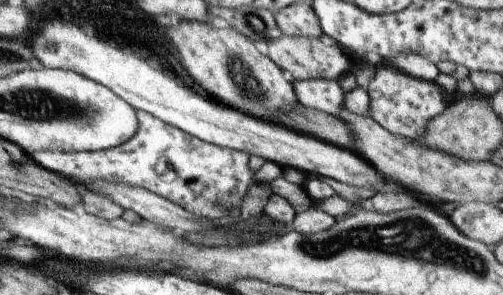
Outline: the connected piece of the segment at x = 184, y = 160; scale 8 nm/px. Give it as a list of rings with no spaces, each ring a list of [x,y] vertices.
[[[136,110],[137,132],[121,146],[95,152],[25,153],[35,164],[68,180],[105,180],[142,188],[205,219],[229,216],[229,208],[241,208],[246,191],[256,182],[249,169],[250,155],[189,136],[149,112]]]

